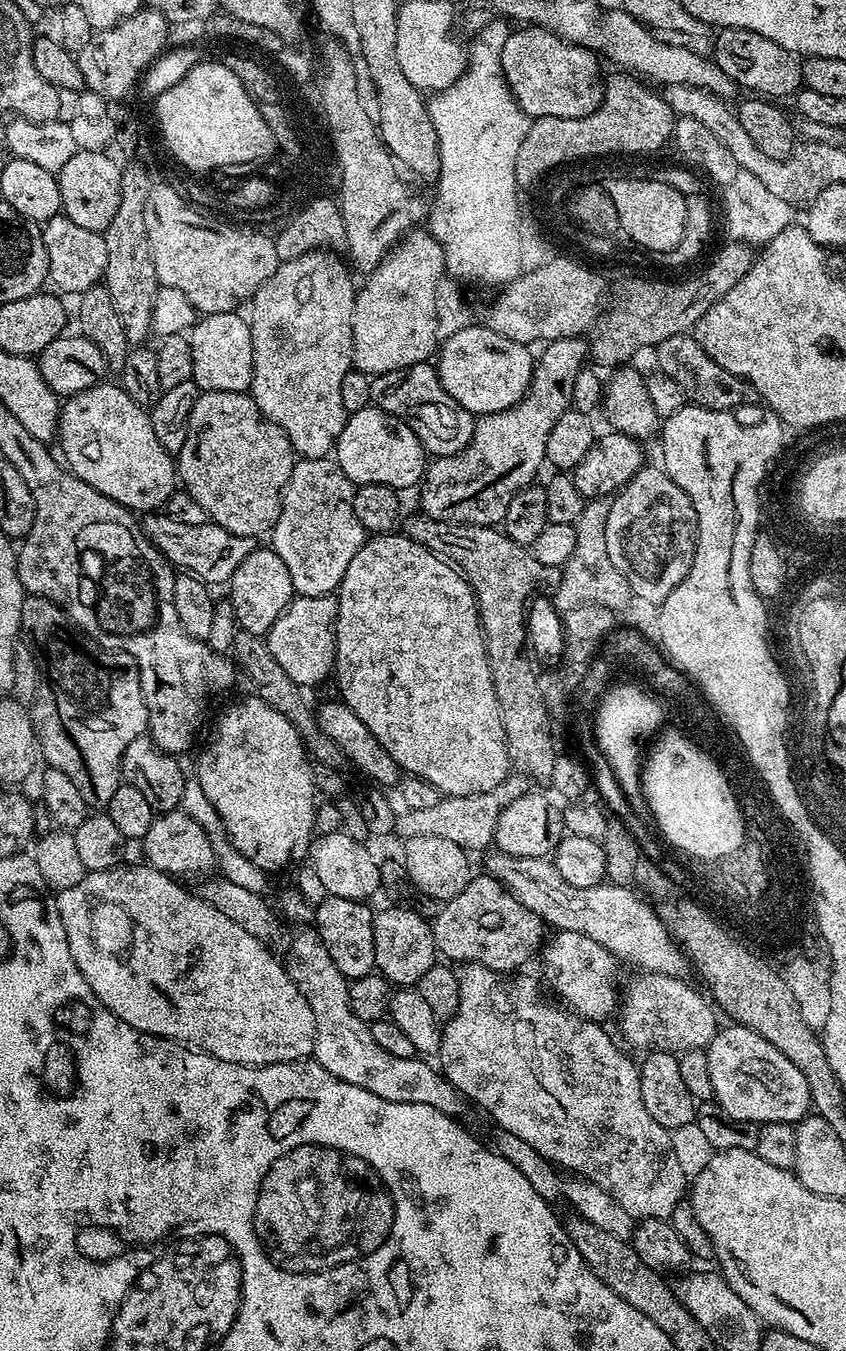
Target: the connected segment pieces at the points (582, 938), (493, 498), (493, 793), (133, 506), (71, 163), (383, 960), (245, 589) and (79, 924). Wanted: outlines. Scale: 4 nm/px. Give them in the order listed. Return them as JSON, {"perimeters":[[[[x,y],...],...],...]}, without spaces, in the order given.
{"perimeters":[[[[557,931],[554,935],[556,936],[553,939],[551,937],[542,950],[544,974],[549,984],[579,1015],[597,1022],[605,1021],[606,1017],[617,1011],[620,1001],[620,964],[617,957],[584,934]]],[[[579,335],[566,336],[562,340],[553,340],[543,345],[544,353],[538,356],[538,363],[532,369],[532,380],[528,383],[528,391],[524,393],[522,399],[516,404],[511,404],[506,410],[498,410],[491,412],[485,416],[480,416],[476,420],[474,426],[474,434],[472,441],[470,441],[461,452],[455,452],[452,456],[437,456],[427,465],[422,483],[419,485],[418,493],[420,492],[420,508],[419,511],[425,516],[441,520],[447,524],[486,524],[489,526],[503,525],[506,518],[506,510],[510,510],[510,501],[514,499],[514,494],[518,494],[524,488],[529,487],[533,483],[532,480],[540,472],[540,467],[545,467],[546,461],[544,455],[546,454],[546,442],[550,439],[550,430],[554,430],[554,422],[558,422],[558,418],[562,418],[564,412],[569,411],[572,400],[572,387],[576,384],[576,379],[580,376],[580,367],[584,364],[584,359],[589,359],[589,341],[581,338]]],[[[509,774],[505,780],[494,790],[479,792],[478,794],[466,794],[465,796],[444,796],[435,806],[426,806],[422,810],[409,808],[397,815],[394,825],[395,835],[409,840],[410,838],[450,838],[458,847],[465,850],[472,848],[484,848],[491,845],[496,839],[496,827],[498,818],[510,802],[514,802],[519,796],[524,796],[530,790],[529,777],[523,774]]],[[[101,382],[94,388],[87,388],[67,397],[60,409],[58,441],[64,451],[62,460],[72,475],[98,490],[106,498],[118,502],[136,514],[152,514],[163,509],[168,499],[178,488],[178,464],[173,453],[168,452],[154,438],[151,415],[125,394],[115,383]]],[[[78,150],[54,176],[60,195],[60,212],[77,226],[103,233],[110,218],[114,218],[114,210],[120,201],[121,171],[121,165],[103,151]]],[[[392,907],[396,908],[384,908],[372,918],[375,971],[388,979],[389,985],[416,986],[419,985],[422,974],[426,974],[426,970],[437,963],[436,939],[431,923],[425,917],[418,915],[412,908]]],[[[258,546],[234,570],[230,581],[232,587],[232,612],[236,615],[237,625],[252,635],[263,637],[274,626],[278,614],[286,610],[293,598],[290,570],[286,570],[286,562],[278,558],[271,547]]],[[[117,866],[105,872],[88,872],[82,882],[78,882],[78,886],[59,889],[55,901],[58,914],[62,918],[62,926],[66,930],[66,942],[70,942],[70,954],[78,970],[82,970],[82,978],[86,978],[90,990],[94,990],[96,997],[115,1016],[122,1018],[122,1022],[134,1026],[134,1030],[183,1042],[201,1052],[209,1052],[222,1062],[249,1064],[251,1068],[261,1068],[267,1064],[293,1064],[296,1060],[309,1059],[314,1050],[316,1033],[314,1010],[310,1010],[310,1002],[302,998],[298,986],[294,986],[294,982],[286,974],[283,963],[272,953],[275,951],[254,934],[248,934],[238,923],[226,918],[225,914],[204,901],[195,891],[187,892],[180,884],[183,883],[151,866]]]]}

